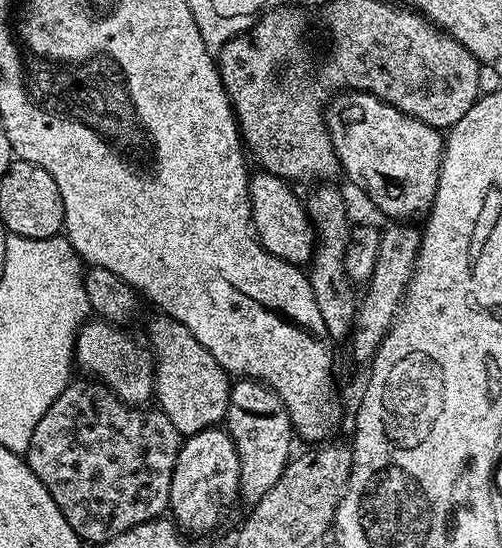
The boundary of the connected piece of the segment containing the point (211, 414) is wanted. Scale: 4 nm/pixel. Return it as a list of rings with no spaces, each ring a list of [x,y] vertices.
[[[163,314],[157,317],[147,340],[154,353],[154,396],[157,401],[160,399],[159,411],[164,412],[170,422],[174,422],[181,437],[187,438],[203,428],[219,425],[227,417],[233,381],[214,354],[210,354],[210,350],[206,350],[206,346],[202,346],[194,334],[190,334],[186,325],[169,320]]]

